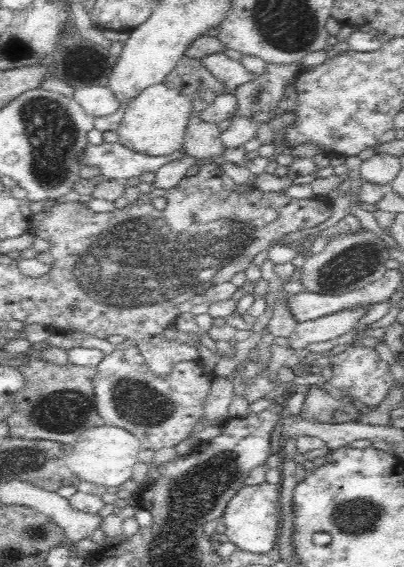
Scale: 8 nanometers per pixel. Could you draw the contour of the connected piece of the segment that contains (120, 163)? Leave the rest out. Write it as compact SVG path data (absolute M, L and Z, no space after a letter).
M105 142L99 146L89 143L81 159L82 165L95 165L99 167L101 175L107 175L111 180L125 186L129 182L135 182L143 173L155 173L165 164L187 156L188 153L181 149L165 157L151 157L138 154L119 142Z

